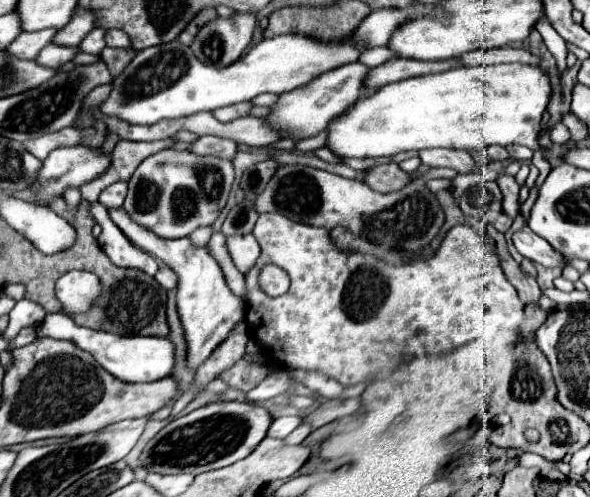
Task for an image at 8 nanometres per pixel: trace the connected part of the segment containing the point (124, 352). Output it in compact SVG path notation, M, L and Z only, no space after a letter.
M53 313L43 319L43 323L37 329L39 337L53 337L63 341L73 341L75 347L91 353L105 371L109 371L113 377L125 381L125 383L151 383L157 379L163 379L171 373L173 367L173 345L167 337L121 337L105 331L95 331L87 327L79 327L73 323L71 317L63 313Z

